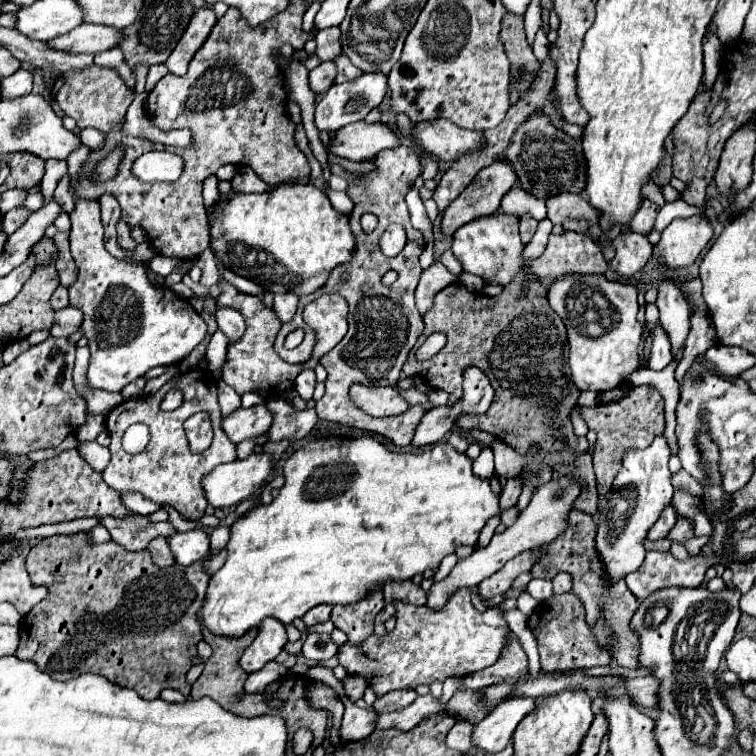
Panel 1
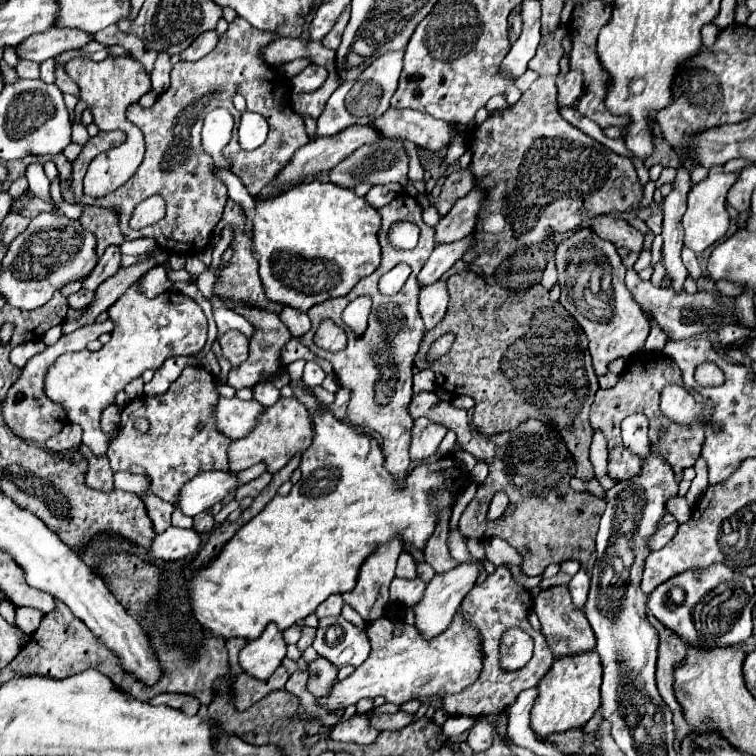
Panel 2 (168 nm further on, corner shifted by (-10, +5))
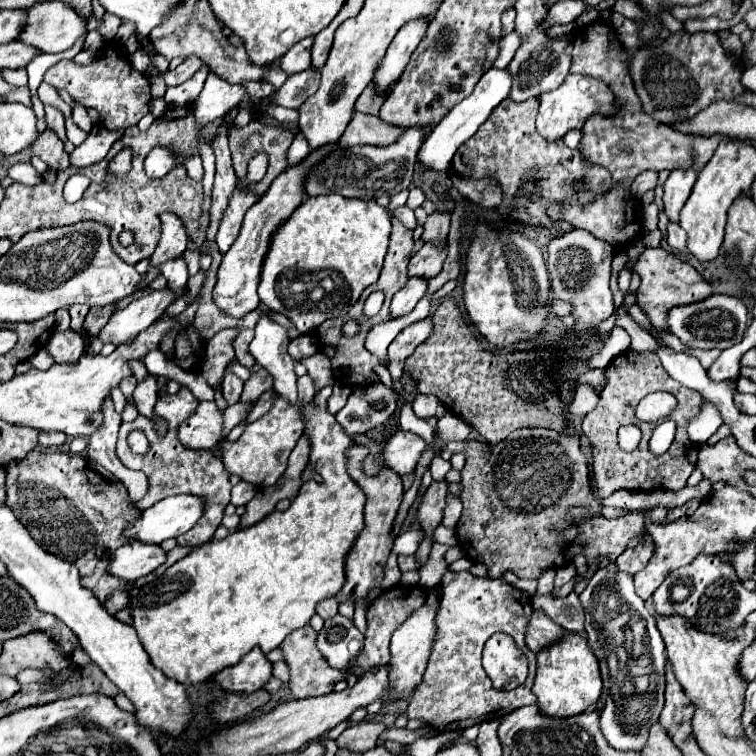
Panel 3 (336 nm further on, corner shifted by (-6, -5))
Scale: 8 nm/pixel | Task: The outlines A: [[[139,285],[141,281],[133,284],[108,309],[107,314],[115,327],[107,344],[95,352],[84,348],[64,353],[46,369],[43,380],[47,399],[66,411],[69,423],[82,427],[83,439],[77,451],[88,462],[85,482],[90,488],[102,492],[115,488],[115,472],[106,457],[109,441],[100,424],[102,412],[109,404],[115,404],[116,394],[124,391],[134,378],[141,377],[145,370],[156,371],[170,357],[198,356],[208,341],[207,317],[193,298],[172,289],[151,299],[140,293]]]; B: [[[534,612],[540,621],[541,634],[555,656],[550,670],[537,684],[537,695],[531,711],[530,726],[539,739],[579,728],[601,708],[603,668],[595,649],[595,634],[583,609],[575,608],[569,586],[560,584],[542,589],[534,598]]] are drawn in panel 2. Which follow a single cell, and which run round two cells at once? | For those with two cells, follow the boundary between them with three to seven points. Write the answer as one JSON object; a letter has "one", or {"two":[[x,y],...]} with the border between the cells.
{"A":{"two":[[82,443],[94,453],[105,455]]},"B":{"two":[[594,649],[580,651],[576,654],[561,655],[555,658]]}}

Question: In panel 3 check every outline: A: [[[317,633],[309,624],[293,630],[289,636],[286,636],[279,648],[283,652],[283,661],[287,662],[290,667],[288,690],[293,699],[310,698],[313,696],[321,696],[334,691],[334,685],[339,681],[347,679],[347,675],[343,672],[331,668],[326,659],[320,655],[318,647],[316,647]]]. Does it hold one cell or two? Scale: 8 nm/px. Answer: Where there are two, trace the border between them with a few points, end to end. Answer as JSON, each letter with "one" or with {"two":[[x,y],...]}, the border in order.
{"A":"one"}

